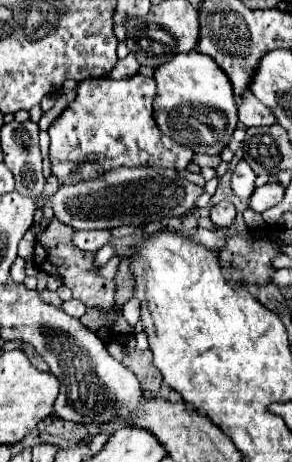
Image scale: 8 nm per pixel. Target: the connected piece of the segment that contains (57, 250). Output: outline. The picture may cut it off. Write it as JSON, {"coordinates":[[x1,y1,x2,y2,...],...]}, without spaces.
{"coordinates":[[56,218,48,224,46,232,40,234,36,238,36,266,40,272,52,274,52,276,60,276,62,282,72,290,74,298,82,300,86,308,98,308,102,312,112,312,114,308,114,292,116,292,116,284,108,282,104,278,98,276,98,268,94,268,94,254,90,252,82,252,72,244,72,236,74,230,62,222,58,222]]}

